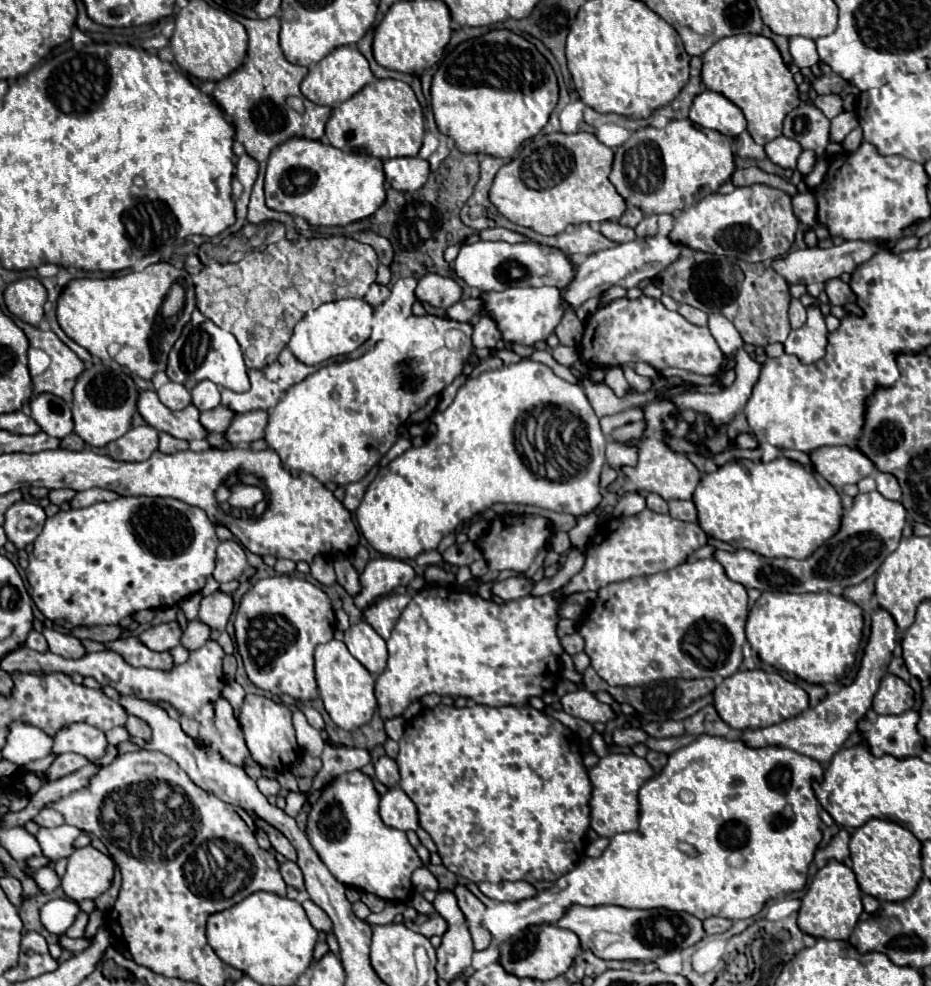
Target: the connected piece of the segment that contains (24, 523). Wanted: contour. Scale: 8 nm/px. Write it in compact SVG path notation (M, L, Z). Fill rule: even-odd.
M18 501L6 511L4 531L8 541L12 541L16 549L26 549L40 535L44 521L46 521L46 513L40 505Z

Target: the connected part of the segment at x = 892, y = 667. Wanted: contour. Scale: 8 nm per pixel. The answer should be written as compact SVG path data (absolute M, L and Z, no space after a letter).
M900 657L892 659L892 663L888 665L888 673L896 675L896 677L900 677L900 679L904 679L904 681L910 679L910 673L908 673L908 669L906 669L906 665L904 665L904 661L902 661Z

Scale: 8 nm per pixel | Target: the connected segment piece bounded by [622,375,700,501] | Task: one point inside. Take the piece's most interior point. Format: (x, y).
(660, 470)

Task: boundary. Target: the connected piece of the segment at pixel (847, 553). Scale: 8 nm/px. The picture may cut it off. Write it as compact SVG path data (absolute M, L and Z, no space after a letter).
M870 491L854 497L854 505L842 515L838 533L818 547L808 559L764 559L748 549L738 549L734 553L716 551L714 559L722 563L732 581L742 583L746 589L754 587L760 591L788 593L836 591L838 587L852 587L872 577L882 561L896 549L896 545L900 545L904 523L906 509L900 501L888 501L878 491Z

